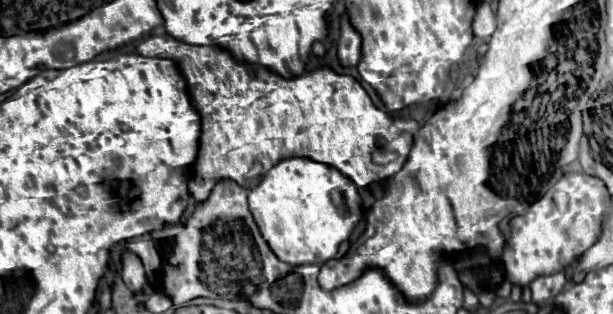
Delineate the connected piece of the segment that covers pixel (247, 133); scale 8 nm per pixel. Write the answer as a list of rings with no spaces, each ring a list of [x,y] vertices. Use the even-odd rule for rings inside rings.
[[[170,35],[146,37],[142,43],[138,43],[136,53],[144,57],[172,59],[188,83],[186,85],[188,97],[202,121],[198,157],[192,167],[194,181],[192,177],[188,179],[188,191],[196,201],[204,201],[206,195],[210,195],[216,181],[232,179],[238,185],[246,187],[248,181],[258,179],[258,175],[254,175],[254,161],[260,163],[262,171],[266,173],[278,161],[288,159],[288,157],[308,157],[314,161],[332,165],[338,171],[342,171],[346,177],[350,177],[358,187],[366,187],[374,181],[388,179],[402,169],[410,153],[414,133],[419,128],[419,124],[414,119],[392,119],[386,111],[378,111],[372,105],[368,93],[362,89],[362,85],[354,77],[338,75],[328,67],[316,69],[312,73],[304,73],[294,79],[282,79],[280,75],[268,71],[266,67],[240,63],[232,59],[232,55],[220,47],[196,47],[196,45],[182,43]],[[376,137],[384,137],[388,141],[386,149],[398,155],[392,163],[376,165],[370,159],[372,151],[376,149]]]

